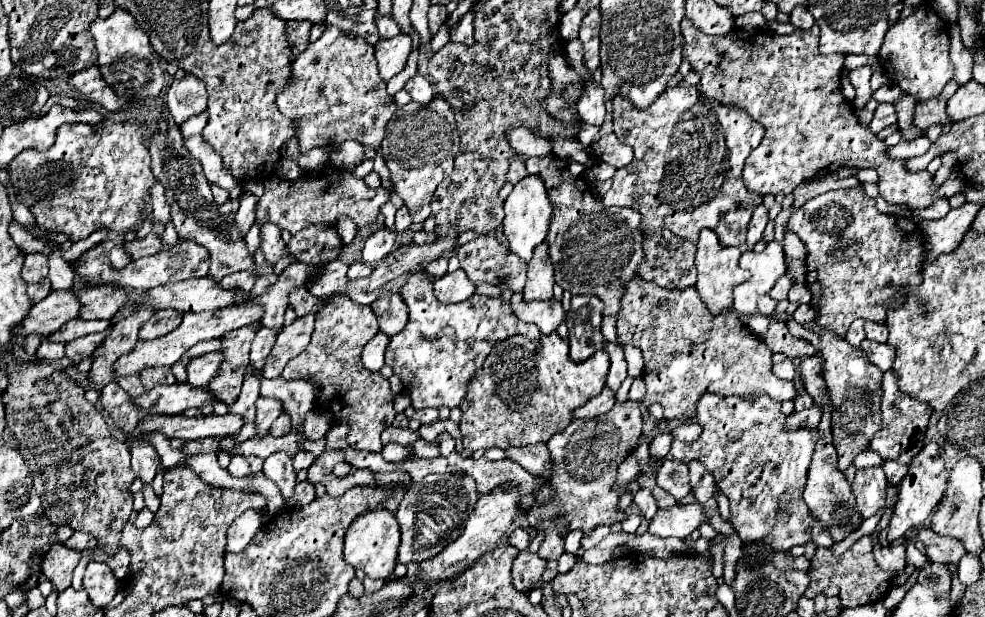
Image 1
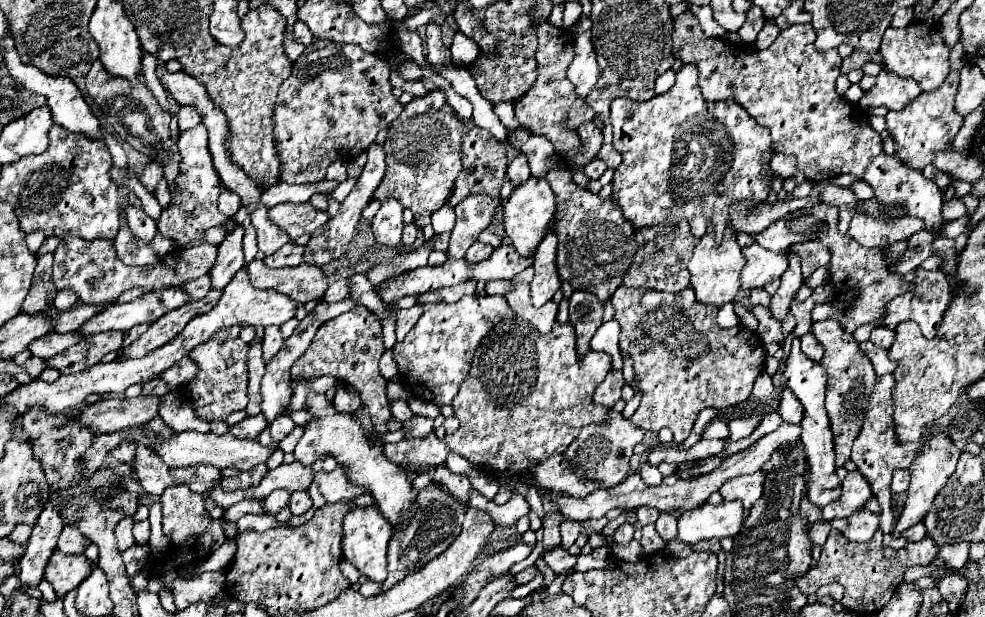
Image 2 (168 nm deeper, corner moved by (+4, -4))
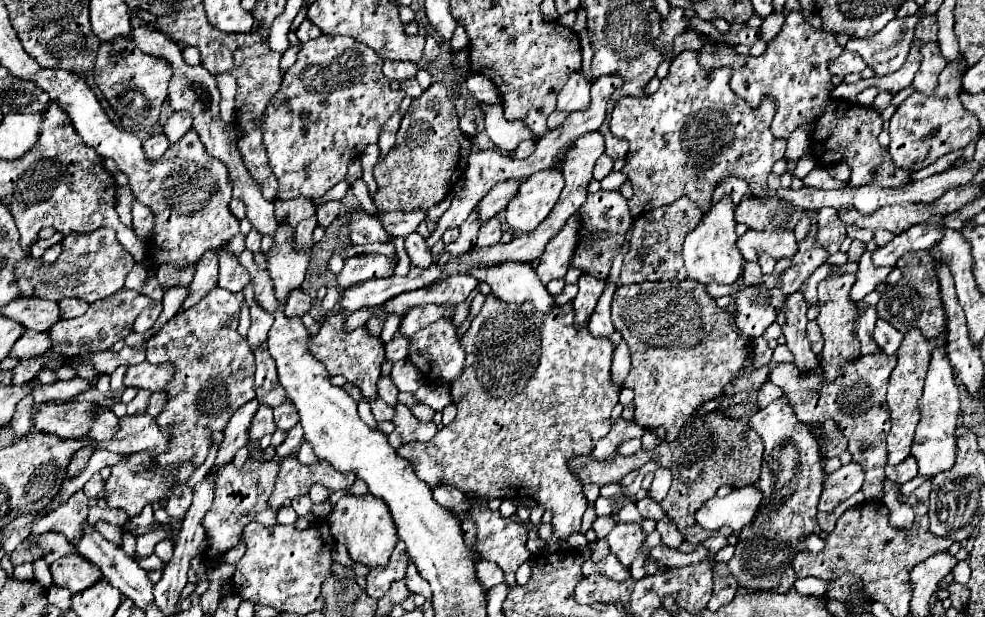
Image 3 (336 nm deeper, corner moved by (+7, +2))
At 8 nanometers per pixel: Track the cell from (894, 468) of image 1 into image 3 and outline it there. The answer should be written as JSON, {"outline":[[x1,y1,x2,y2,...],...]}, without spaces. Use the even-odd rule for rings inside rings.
{"outline":[[907,457,903,463,895,465,895,467,885,467,885,473,887,473,887,479,897,483,897,485,903,485,911,479,917,477,917,461,913,457]]}

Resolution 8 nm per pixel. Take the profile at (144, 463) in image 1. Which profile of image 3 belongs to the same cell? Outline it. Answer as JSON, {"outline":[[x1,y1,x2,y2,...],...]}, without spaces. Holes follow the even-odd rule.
{"outline":[[99,407,93,425,89,429,89,437,93,437,95,441,107,441,109,437,113,437,115,431,117,431,117,415,107,407]]}

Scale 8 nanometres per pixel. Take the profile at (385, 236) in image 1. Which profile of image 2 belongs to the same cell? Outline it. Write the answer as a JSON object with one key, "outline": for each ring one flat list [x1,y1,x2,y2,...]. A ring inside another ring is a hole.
{"outline":[[386,199,380,207,380,211,376,213,376,217,372,219,372,233,374,239,380,247,396,247,400,243,400,235,402,235,402,205,398,199]]}

